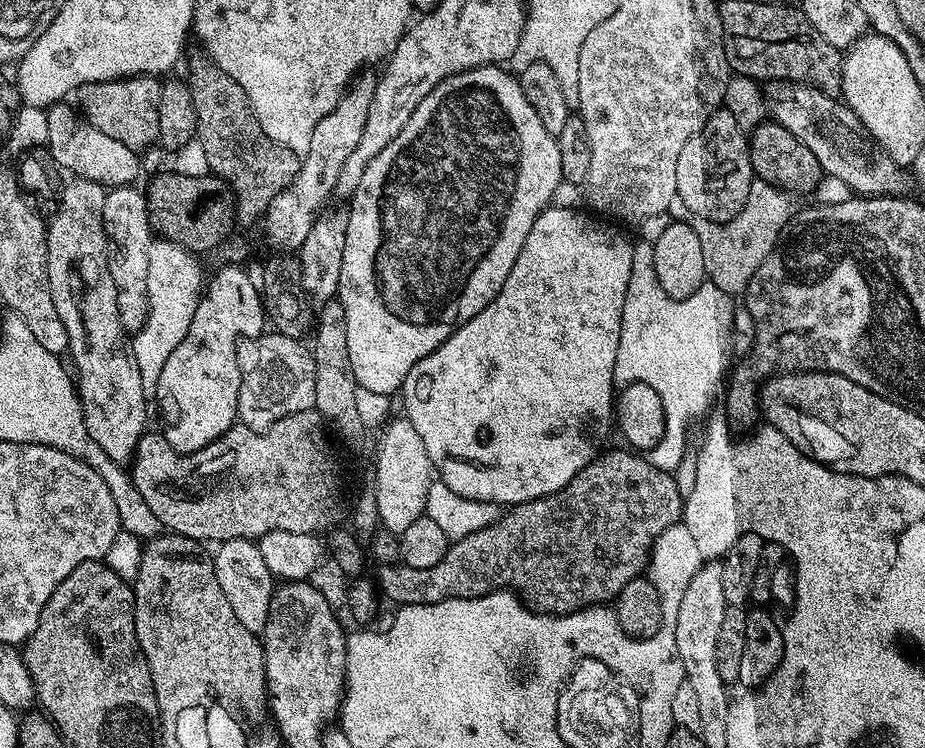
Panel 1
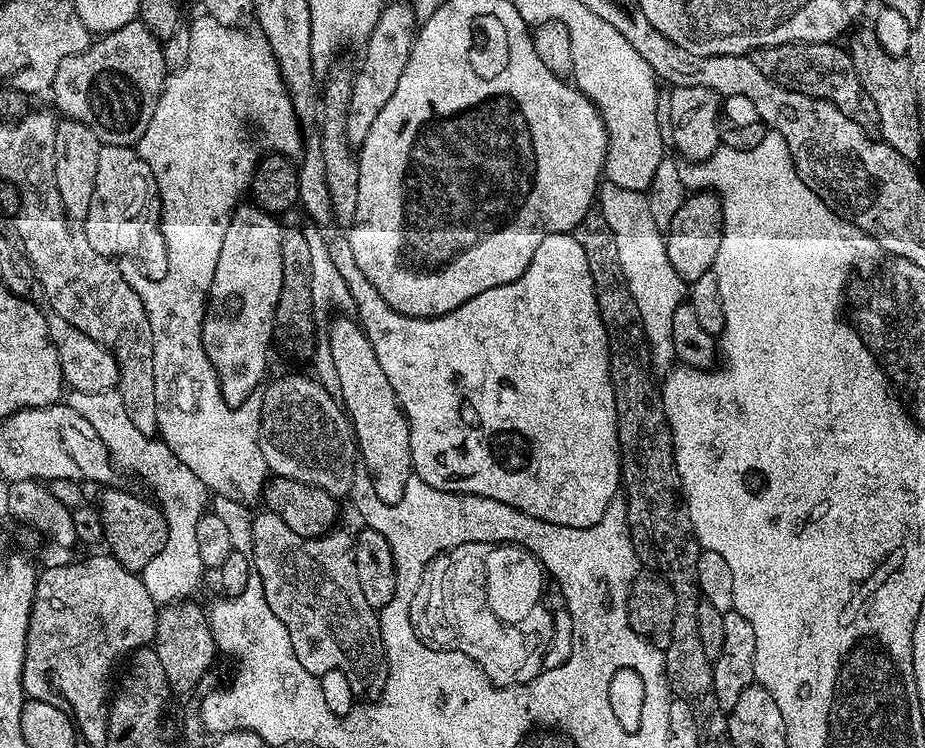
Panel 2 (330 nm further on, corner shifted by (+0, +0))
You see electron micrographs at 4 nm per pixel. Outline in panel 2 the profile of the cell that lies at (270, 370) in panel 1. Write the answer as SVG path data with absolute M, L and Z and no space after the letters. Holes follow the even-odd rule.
M284 376L263 389L264 401L260 411L262 458L266 458L266 466L272 476L285 476L318 490L326 490L326 494L331 496L344 498L349 495L358 465L356 434L341 401L328 392L318 379L308 376Z

